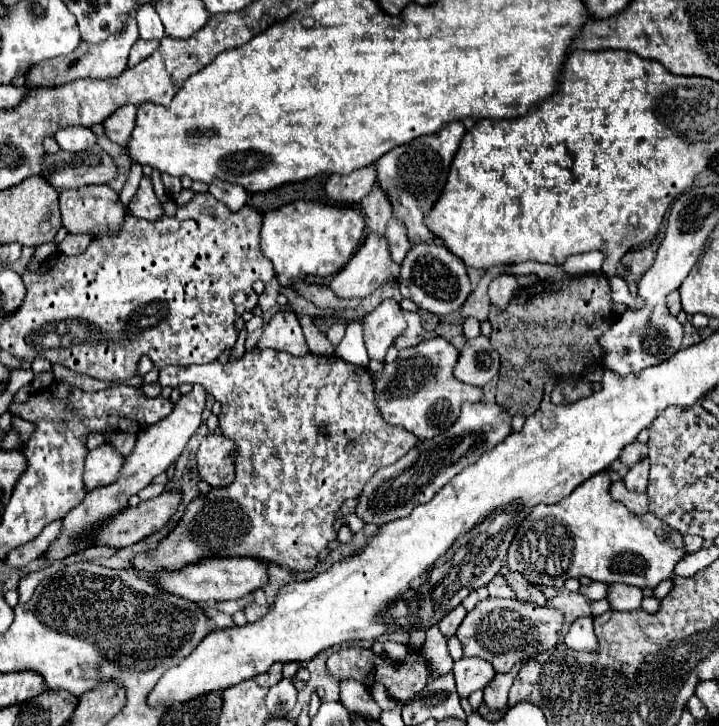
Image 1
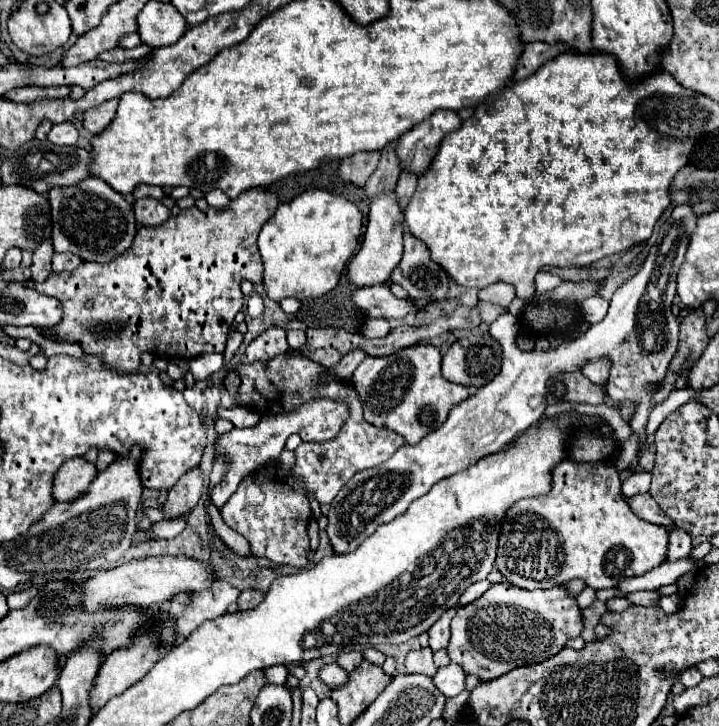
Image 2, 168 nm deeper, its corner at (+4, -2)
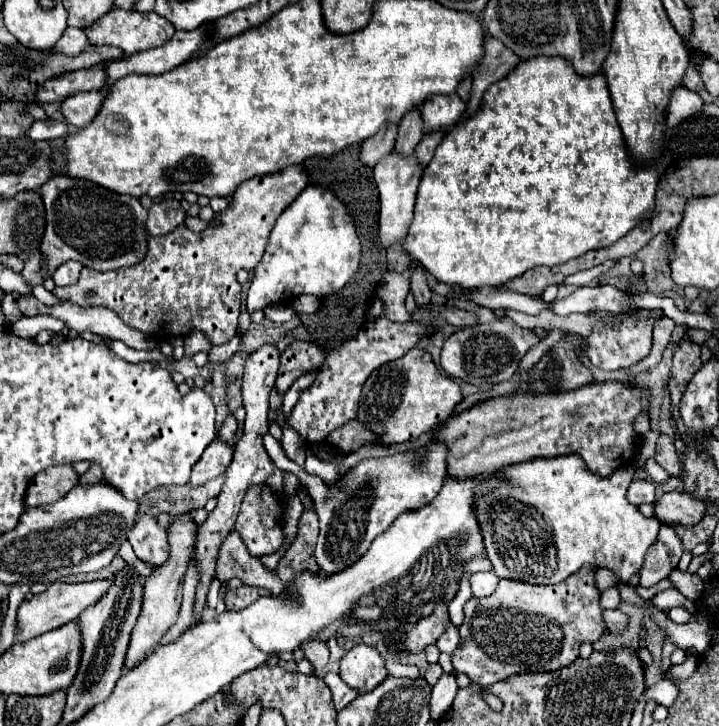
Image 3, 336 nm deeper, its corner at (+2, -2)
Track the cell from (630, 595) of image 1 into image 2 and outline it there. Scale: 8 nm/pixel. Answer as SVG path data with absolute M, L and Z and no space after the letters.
M630 592L626 594L626 600L630 604L640 604L640 606L656 606L660 594L658 592Z

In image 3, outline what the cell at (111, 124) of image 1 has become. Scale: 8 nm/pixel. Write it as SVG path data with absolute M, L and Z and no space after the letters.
M94 90L68 96L62 102L62 114L72 126L84 128L98 114L102 100L104 100L104 92L94 92Z

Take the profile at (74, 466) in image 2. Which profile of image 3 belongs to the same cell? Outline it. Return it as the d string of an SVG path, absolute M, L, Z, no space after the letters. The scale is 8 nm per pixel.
M52 466L48 470L42 470L32 478L32 482L26 488L24 494L24 506L42 506L52 504L60 500L72 486L78 484L78 474L72 470L72 466Z

